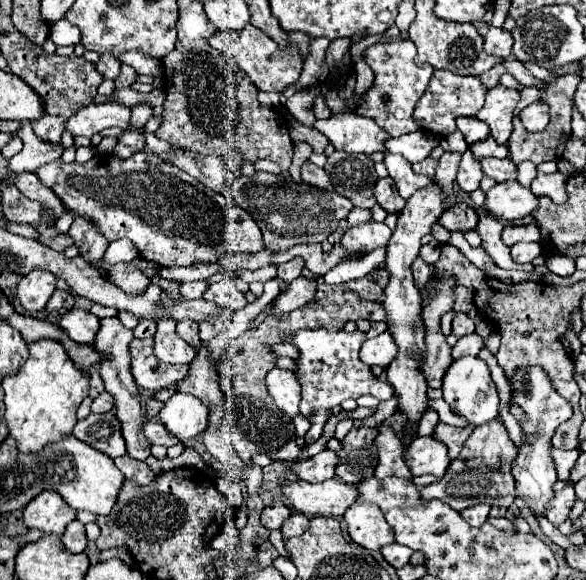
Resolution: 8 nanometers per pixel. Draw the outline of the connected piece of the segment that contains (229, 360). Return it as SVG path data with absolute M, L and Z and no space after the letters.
M319 281L313 303L307 303L305 307L289 311L285 315L269 315L263 323L257 325L257 329L253 329L251 333L243 333L229 343L217 367L223 397L227 401L221 429L231 433L231 445L245 463L251 461L253 453L265 453L273 461L295 461L301 453L295 443L297 435L291 417L279 411L265 385L265 375L277 363L277 355L271 351L271 347L283 343L281 337L293 335L299 329L317 329L327 327L327 323L335 323L335 331L339 331L347 321L357 321L363 317L367 317L369 321L385 321L385 309L379 301L361 299L347 285L327 285Z

